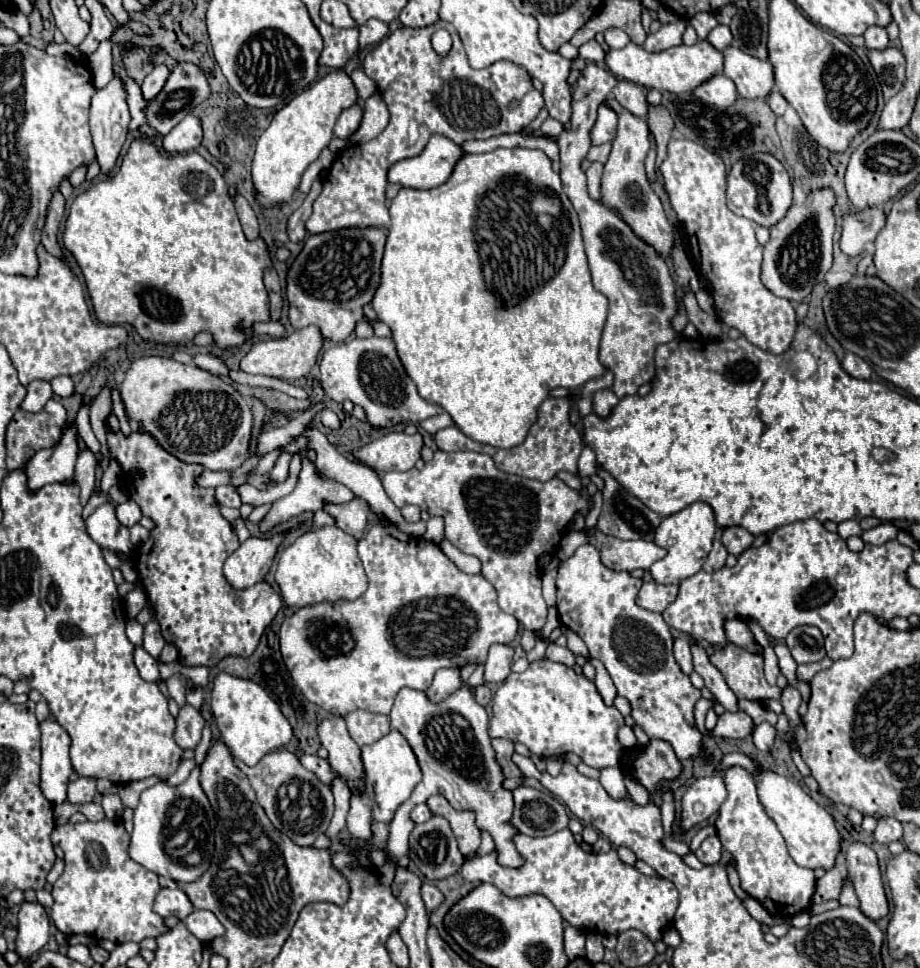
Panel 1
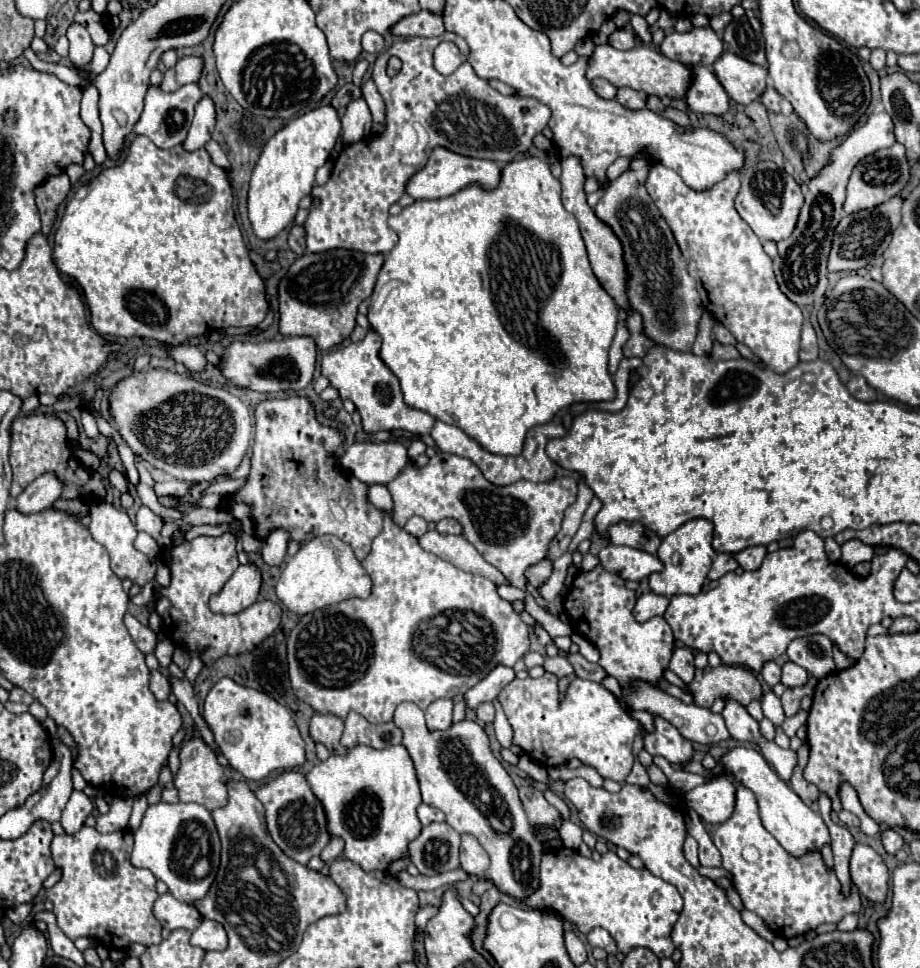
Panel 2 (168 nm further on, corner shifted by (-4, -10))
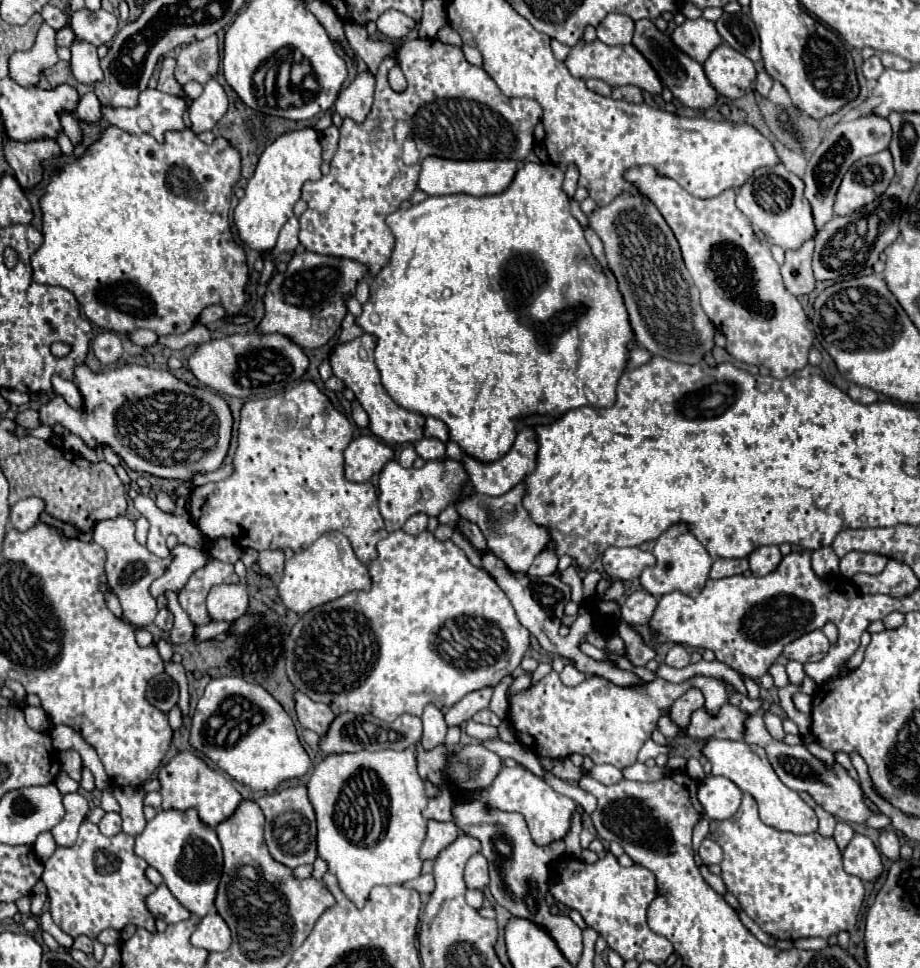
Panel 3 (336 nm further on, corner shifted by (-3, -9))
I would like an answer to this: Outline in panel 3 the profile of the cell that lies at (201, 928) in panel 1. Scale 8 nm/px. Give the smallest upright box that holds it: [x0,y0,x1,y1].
[191,912,231,952]

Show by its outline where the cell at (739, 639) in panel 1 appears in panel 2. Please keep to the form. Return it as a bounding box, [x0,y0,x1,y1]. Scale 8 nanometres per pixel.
[762,661,782,687]

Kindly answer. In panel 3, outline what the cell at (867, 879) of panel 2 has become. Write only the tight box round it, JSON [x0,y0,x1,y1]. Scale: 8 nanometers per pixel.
[843,834,883,882]

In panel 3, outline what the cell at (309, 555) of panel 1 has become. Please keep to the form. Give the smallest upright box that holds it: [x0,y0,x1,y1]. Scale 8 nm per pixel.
[279,532,371,614]

